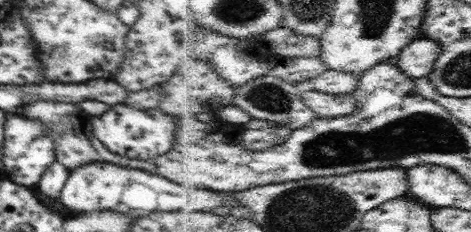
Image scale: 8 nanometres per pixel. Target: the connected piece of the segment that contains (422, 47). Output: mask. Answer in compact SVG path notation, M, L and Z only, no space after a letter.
M421 37L413 41L400 56L399 65L413 78L429 77L443 54L443 47L437 40Z

